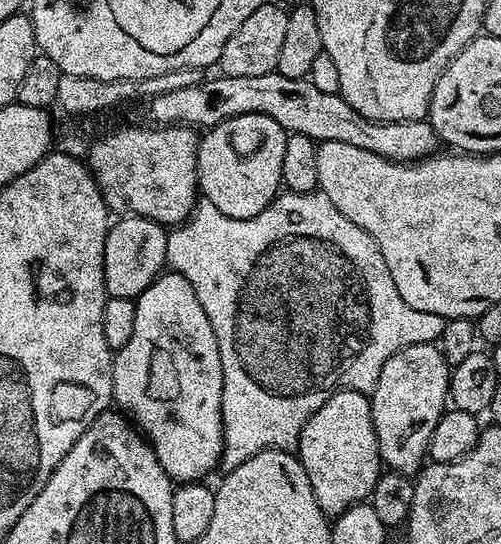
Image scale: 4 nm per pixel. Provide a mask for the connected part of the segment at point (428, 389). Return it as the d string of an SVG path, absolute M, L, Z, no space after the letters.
M436 344L406 346L382 366L370 399L380 459L391 471L416 474L425 467L434 426L444 417L449 403L449 375L450 365Z

